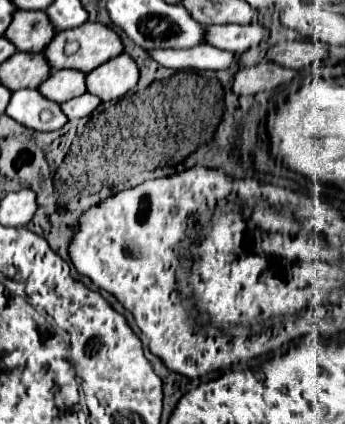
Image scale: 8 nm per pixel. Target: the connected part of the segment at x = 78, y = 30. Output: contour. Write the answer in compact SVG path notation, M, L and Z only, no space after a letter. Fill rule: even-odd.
M87 21L87 23L83 23L83 25L75 27L75 29L55 33L51 43L43 51L43 55L45 55L51 69L77 69L81 73L89 73L95 67L103 65L105 61L109 61L109 59L113 59L113 57L117 57L121 53L123 53L123 43L121 43L119 35L111 27L105 27L101 23L91 23L91 21ZM71 41L77 41L77 45L79 45L79 49L75 53L65 51L65 45L71 43Z

